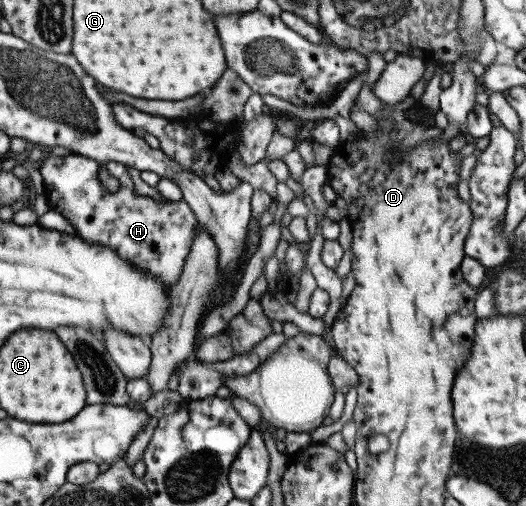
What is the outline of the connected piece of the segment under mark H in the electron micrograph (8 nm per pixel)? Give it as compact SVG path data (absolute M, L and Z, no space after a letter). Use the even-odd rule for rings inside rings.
M74 154L60 157L50 155L37 166L43 180L43 194L49 204L49 209L63 216L84 242L99 244L117 252L120 259L136 266L138 271L158 277L164 286L172 286L178 282L178 276L182 275L186 255L191 251L195 224L197 224L194 213L182 199L160 203L152 197L136 194L126 167L116 161L96 162L85 156ZM100 169L104 169L118 181L117 189L113 193L109 193L98 180Z

